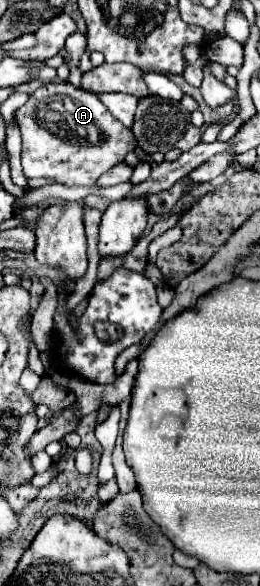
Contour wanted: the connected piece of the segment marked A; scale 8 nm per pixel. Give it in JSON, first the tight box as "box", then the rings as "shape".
{"box":[17,81,137,187],"shape":[[[65,81],[41,85],[31,99],[17,109],[17,121],[23,137],[21,163],[25,177],[47,177],[61,185],[91,187],[137,147],[131,129],[123,127],[95,93],[87,93]]]}

